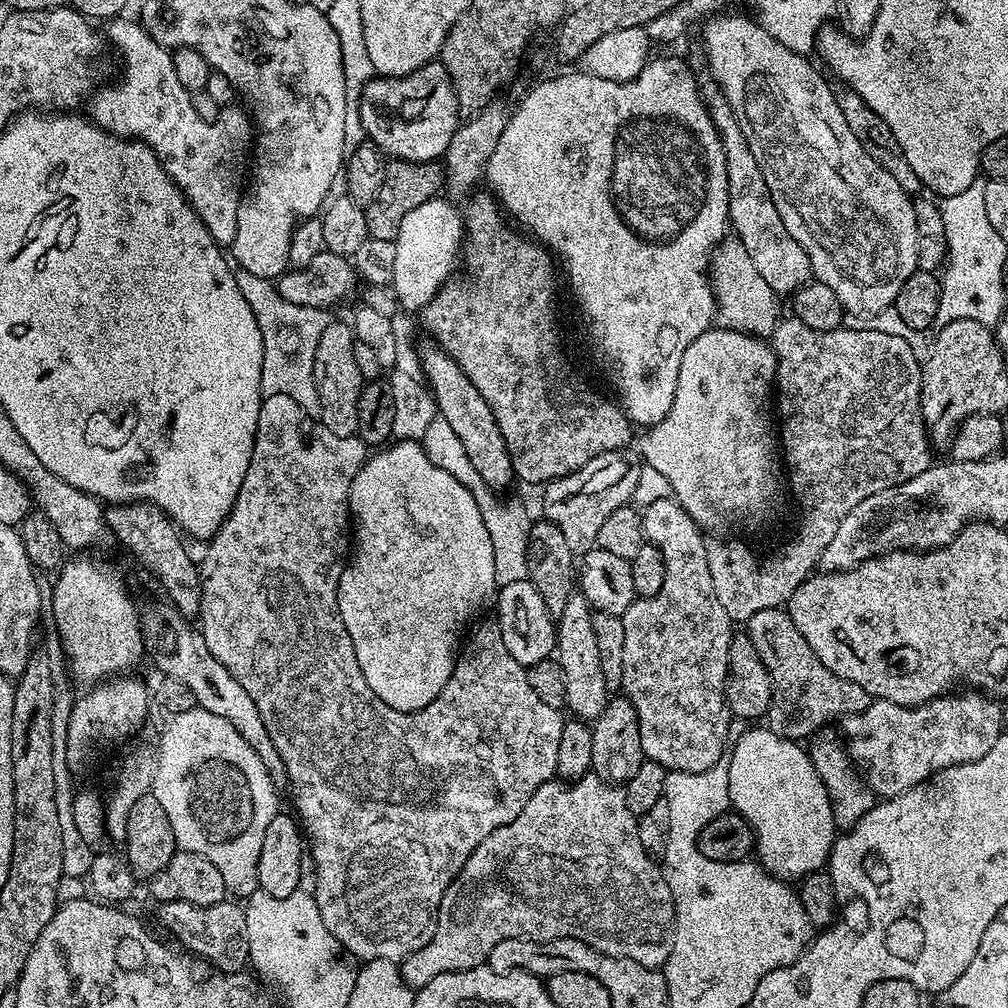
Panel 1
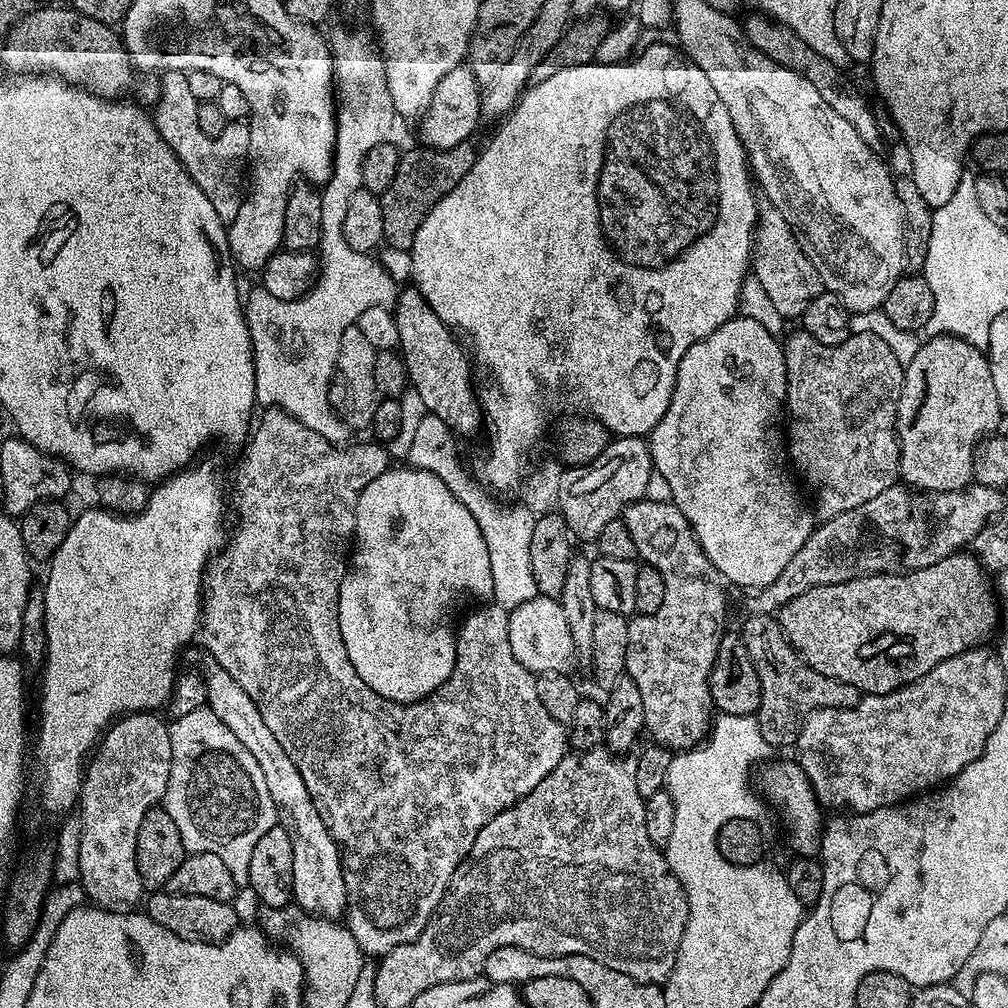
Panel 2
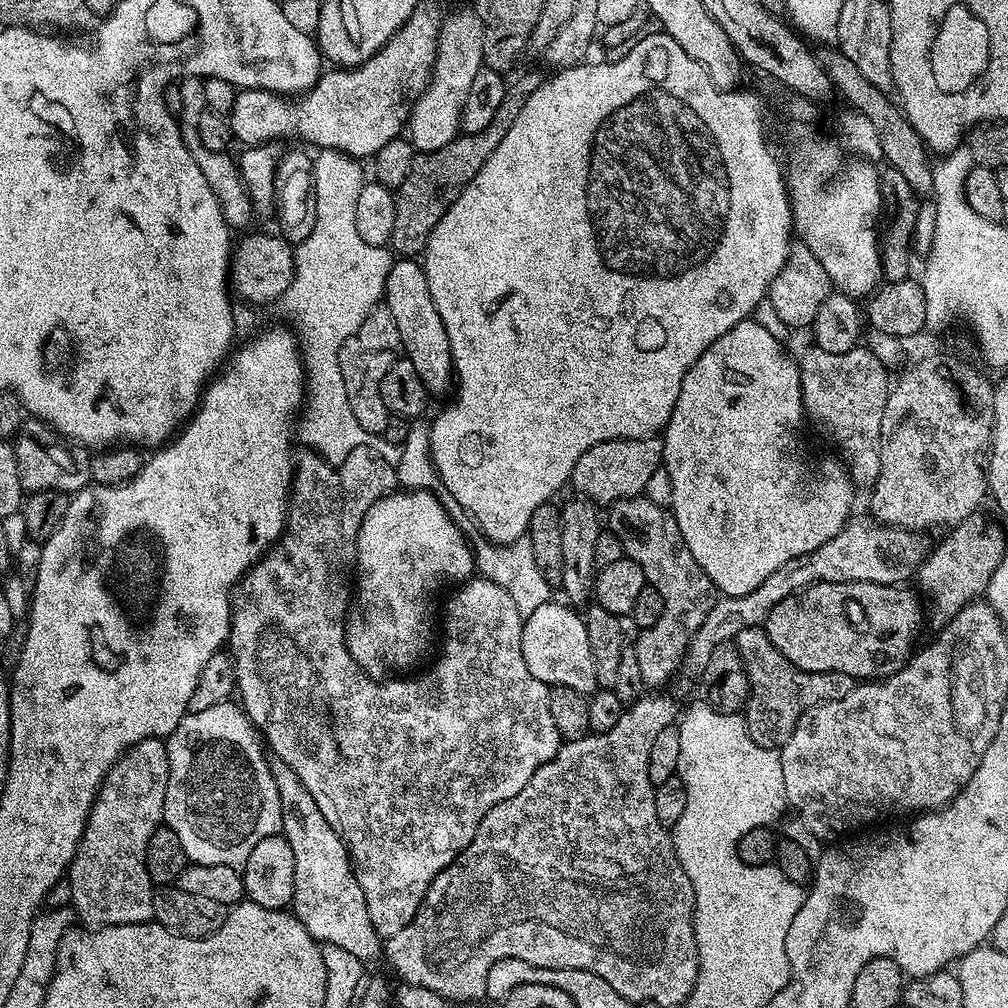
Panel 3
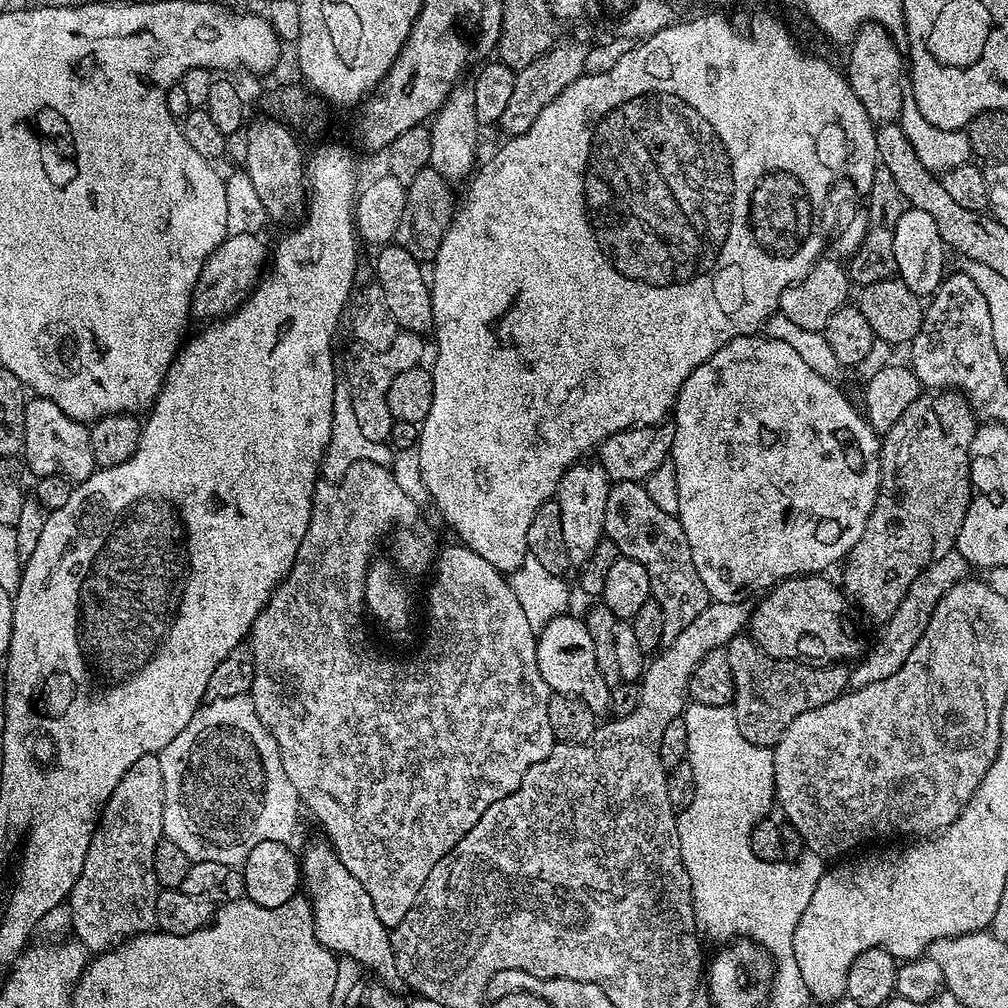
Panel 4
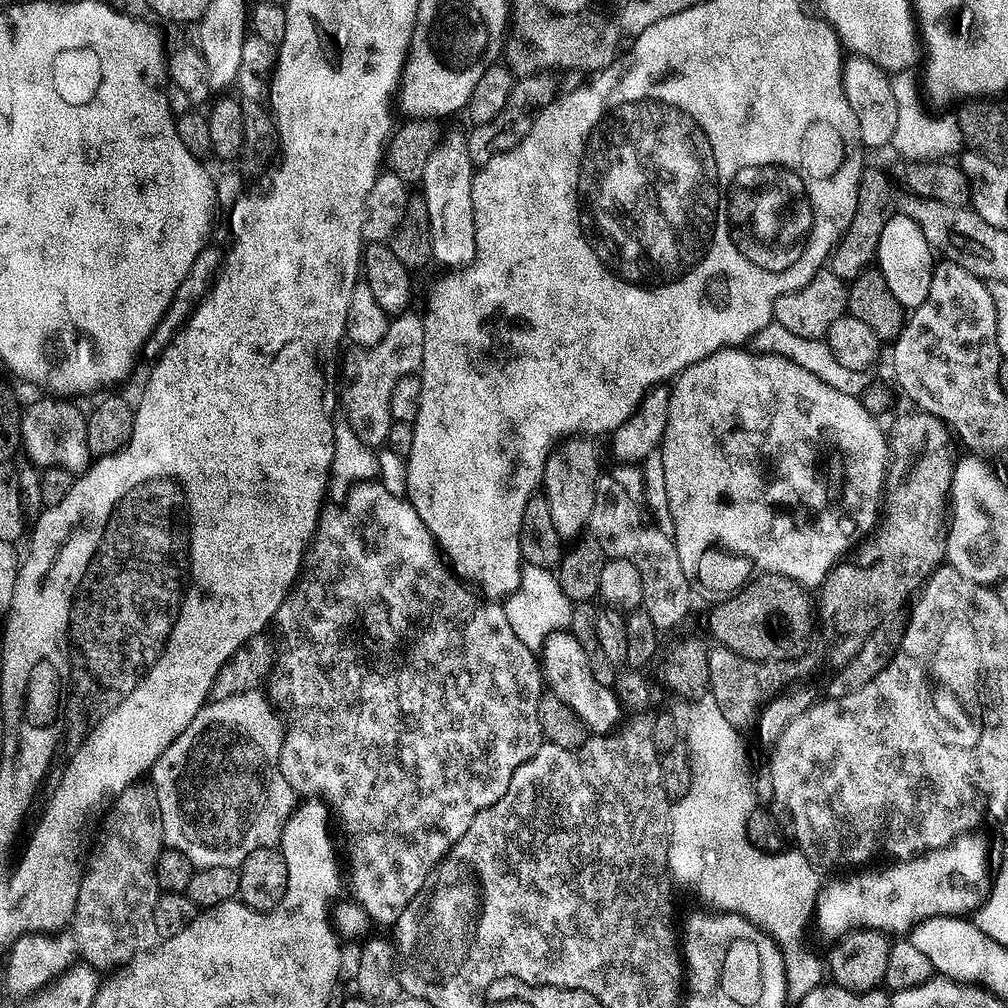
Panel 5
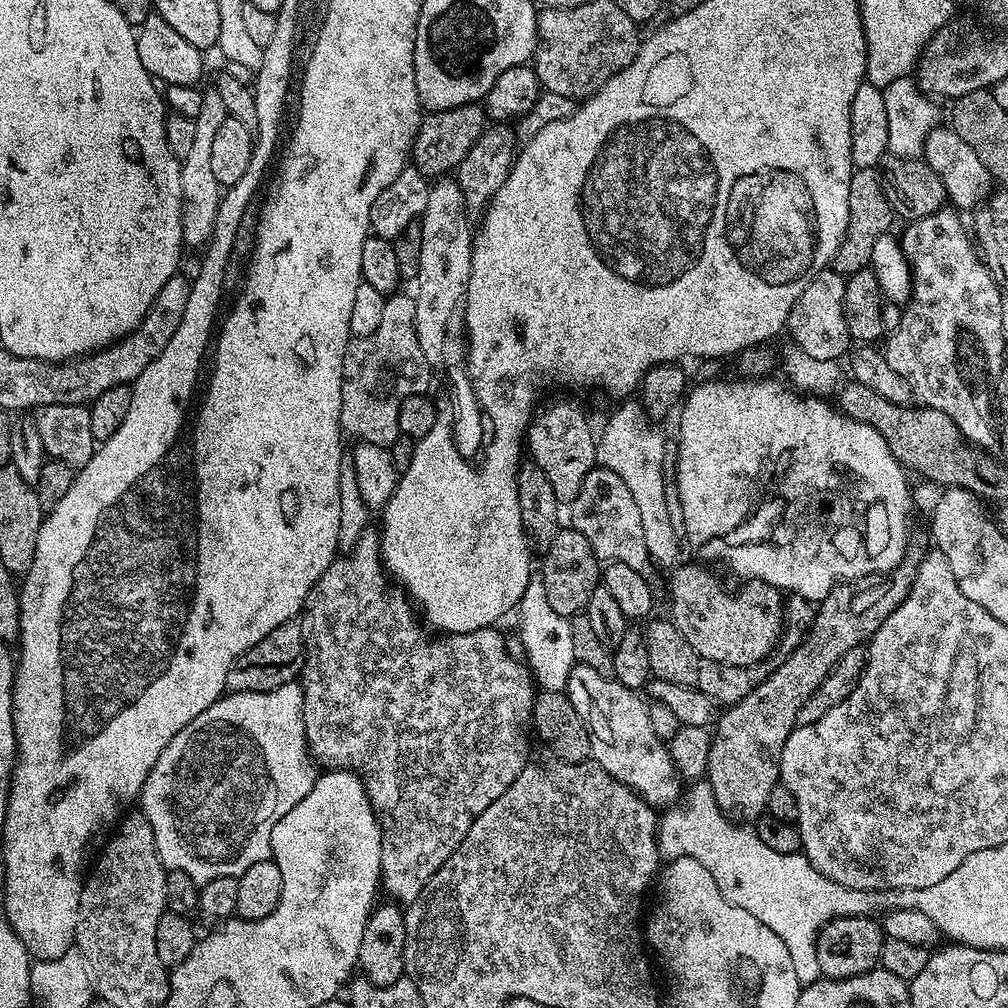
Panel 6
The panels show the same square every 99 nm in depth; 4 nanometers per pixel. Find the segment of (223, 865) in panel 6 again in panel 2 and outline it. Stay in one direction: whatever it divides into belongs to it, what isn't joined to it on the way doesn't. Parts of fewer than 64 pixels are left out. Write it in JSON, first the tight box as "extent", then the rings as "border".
{"extent":[162,706,278,886],"border":[[[206,706],[194,710],[194,714],[186,714],[186,718],[172,720],[169,734],[172,765],[162,807],[174,818],[185,853],[218,854],[218,858],[226,862],[226,870],[230,870],[237,886],[247,885],[250,854],[254,854],[255,844],[262,834],[266,834],[266,830],[278,824],[274,798],[270,798],[266,777],[258,762],[250,755],[250,750],[246,750],[246,746],[234,738],[234,730],[230,730],[230,726],[222,726],[222,718],[218,718],[218,714]]]}

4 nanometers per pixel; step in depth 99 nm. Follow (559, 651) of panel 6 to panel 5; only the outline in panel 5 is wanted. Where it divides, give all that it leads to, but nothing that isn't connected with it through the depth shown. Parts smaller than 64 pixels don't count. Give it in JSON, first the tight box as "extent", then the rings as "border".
{"extent":[502,564,573,653],"border":[[[524,564],[520,570],[520,586],[502,604],[506,622],[510,622],[518,642],[539,653],[557,634],[572,627],[573,601],[568,600],[560,586],[560,577],[553,569]]]}

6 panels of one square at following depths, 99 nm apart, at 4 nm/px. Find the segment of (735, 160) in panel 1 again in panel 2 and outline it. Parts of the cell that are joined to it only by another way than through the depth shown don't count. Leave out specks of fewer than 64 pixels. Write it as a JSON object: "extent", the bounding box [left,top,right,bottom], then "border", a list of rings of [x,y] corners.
{"extent":[751,202,822,321],"border":[[[764,202],[759,205],[756,217],[756,235],[752,241],[751,271],[754,279],[762,282],[771,304],[778,309],[785,321],[803,317],[806,306],[818,298],[822,291],[820,275],[814,270],[814,262],[806,258],[798,238],[790,230],[786,218],[772,204]]]}

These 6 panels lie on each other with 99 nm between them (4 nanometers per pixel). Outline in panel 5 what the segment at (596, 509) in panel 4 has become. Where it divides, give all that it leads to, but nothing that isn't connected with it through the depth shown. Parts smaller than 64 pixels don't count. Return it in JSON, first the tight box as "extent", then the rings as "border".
{"extent":[542,438,602,538],"border":[[[565,438],[552,449],[544,464],[542,494],[550,502],[554,527],[562,538],[576,538],[588,527],[590,510],[594,508],[594,486],[602,475],[600,456],[588,438]]]}

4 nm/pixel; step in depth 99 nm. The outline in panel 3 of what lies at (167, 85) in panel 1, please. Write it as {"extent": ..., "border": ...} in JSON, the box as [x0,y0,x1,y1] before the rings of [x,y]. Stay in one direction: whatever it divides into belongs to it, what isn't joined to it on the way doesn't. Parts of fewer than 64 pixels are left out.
{"extent":[178,76,254,229],"border":[[[186,76],[179,81],[180,93],[182,94],[182,110],[178,117],[180,132],[184,136],[186,146],[192,151],[194,162],[202,174],[206,174],[206,182],[214,190],[214,194],[220,203],[222,218],[227,222],[229,229],[244,228],[254,219],[254,211],[250,194],[244,185],[243,178],[240,176],[237,161],[229,155],[228,152],[211,152],[206,150],[200,144],[198,138],[198,118],[206,111],[206,90],[204,89],[204,80],[198,76]]]}

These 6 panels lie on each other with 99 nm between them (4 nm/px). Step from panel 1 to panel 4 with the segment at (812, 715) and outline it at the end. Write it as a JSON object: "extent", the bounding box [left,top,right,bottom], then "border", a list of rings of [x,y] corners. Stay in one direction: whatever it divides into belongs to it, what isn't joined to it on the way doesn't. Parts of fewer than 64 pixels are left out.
{"extent":[728,635,849,748],"border":[[[747,635],[736,636],[728,645],[728,669],[732,675],[733,697],[731,707],[736,713],[736,725],[746,738],[746,742],[754,742],[754,746],[772,748],[780,740],[780,735],[787,730],[790,722],[798,718],[806,710],[814,710],[818,706],[826,706],[826,702],[834,702],[843,692],[849,691],[849,665],[844,662],[835,664],[810,664],[795,660],[776,660],[767,656],[762,649]]]}

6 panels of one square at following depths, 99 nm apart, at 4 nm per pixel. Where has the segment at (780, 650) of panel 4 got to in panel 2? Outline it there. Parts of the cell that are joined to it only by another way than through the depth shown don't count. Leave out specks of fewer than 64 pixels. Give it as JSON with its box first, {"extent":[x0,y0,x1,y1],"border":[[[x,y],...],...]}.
{"extent":[780,550,1002,694],"border":[[[961,550],[922,570],[899,574],[883,572],[877,576],[859,576],[841,584],[814,586],[780,607],[780,629],[818,674],[838,678],[838,682],[850,682],[861,694],[890,694],[934,670],[938,662],[946,662],[989,643],[987,640],[1000,620],[1002,608],[993,581],[991,584],[988,577],[989,573],[976,556]]]}

